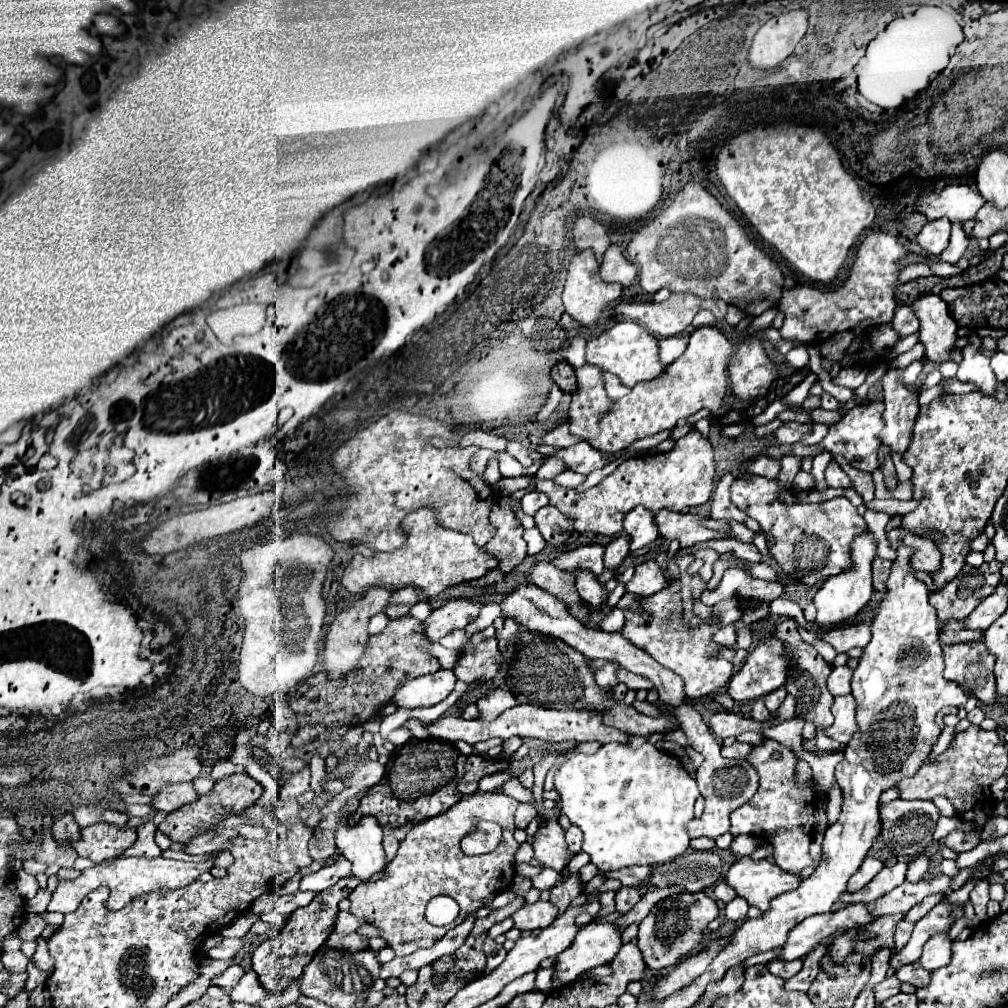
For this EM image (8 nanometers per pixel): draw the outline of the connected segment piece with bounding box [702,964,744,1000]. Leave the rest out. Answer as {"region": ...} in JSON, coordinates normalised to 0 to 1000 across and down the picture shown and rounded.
{"region":[[[732,956],[732,958],[726,958],[720,968],[708,976],[702,976],[700,980],[700,986],[696,992],[708,992],[708,990],[714,990],[714,988],[726,988],[730,986],[738,976],[738,956]]]}

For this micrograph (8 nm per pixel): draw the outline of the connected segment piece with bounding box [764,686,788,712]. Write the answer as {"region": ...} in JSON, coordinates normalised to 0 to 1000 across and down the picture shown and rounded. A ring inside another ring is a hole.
{"region":[[[776,681],[774,685],[766,685],[764,688],[760,688],[760,690],[758,690],[760,702],[762,702],[764,706],[772,704],[772,700],[774,700],[774,698],[776,698],[776,694],[780,692],[780,688],[782,688],[782,687],[780,687],[780,683],[778,683],[778,681]]]}

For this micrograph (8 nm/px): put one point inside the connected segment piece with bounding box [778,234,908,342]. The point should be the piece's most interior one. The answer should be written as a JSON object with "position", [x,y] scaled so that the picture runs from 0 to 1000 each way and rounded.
{"position":[861,292]}

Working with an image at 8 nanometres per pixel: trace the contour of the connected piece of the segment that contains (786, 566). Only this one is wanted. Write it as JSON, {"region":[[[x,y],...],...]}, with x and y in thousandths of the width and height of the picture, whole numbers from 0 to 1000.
{"region":[[[730,474],[724,482],[724,496],[754,520],[756,528],[762,532],[762,548],[780,571],[796,577],[798,581],[808,581],[843,563],[843,538],[849,530],[855,530],[861,524],[857,514],[851,512],[849,502],[845,502],[839,492],[831,492],[815,500],[778,500],[774,496],[778,486],[780,484],[766,474]]]}

